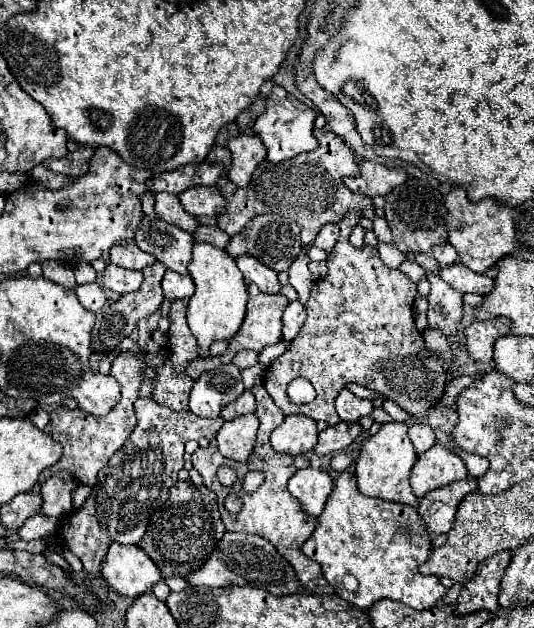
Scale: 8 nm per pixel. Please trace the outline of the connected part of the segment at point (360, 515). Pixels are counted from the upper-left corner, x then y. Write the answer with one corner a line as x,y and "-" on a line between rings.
344,470
340,478
334,482
334,490
326,500
324,512
318,516
316,530
302,546
302,554
320,564
324,578
334,586
338,596
362,610
368,610
374,602
382,598
402,602
414,610
432,608
446,594
446,588
444,584
440,584
436,576
422,576
418,572
418,566
424,560
428,560
430,550
432,550
432,534
428,532
424,520
420,518
416,506
360,494
356,486
356,476
348,470

